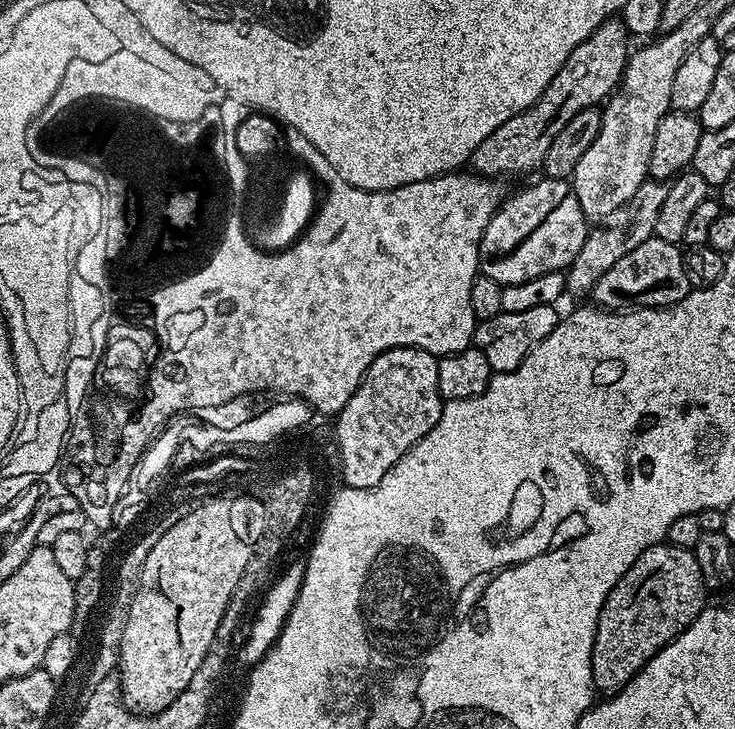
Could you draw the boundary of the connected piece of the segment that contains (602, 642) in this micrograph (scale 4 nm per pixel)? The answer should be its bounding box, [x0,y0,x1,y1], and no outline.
[592,542,706,691]

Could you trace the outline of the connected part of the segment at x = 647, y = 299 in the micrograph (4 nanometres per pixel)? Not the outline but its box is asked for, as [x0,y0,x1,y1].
[590,235,693,310]

